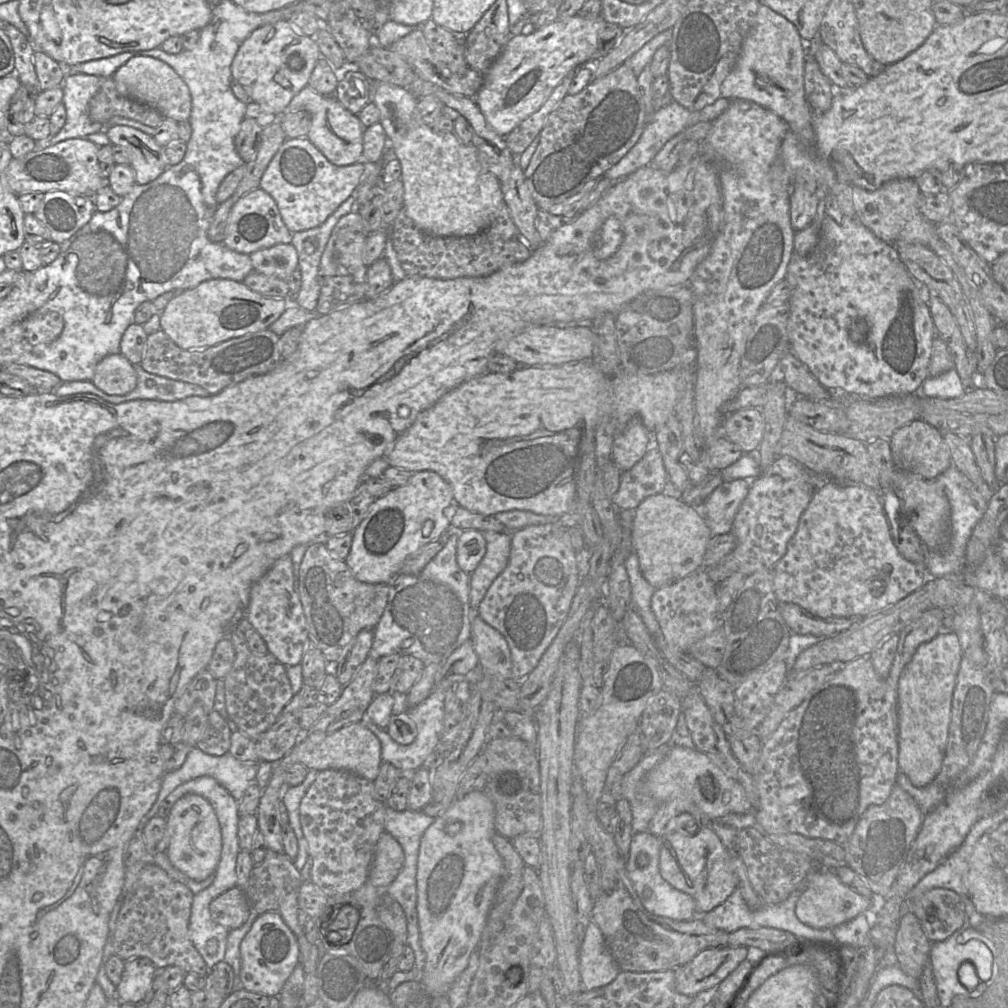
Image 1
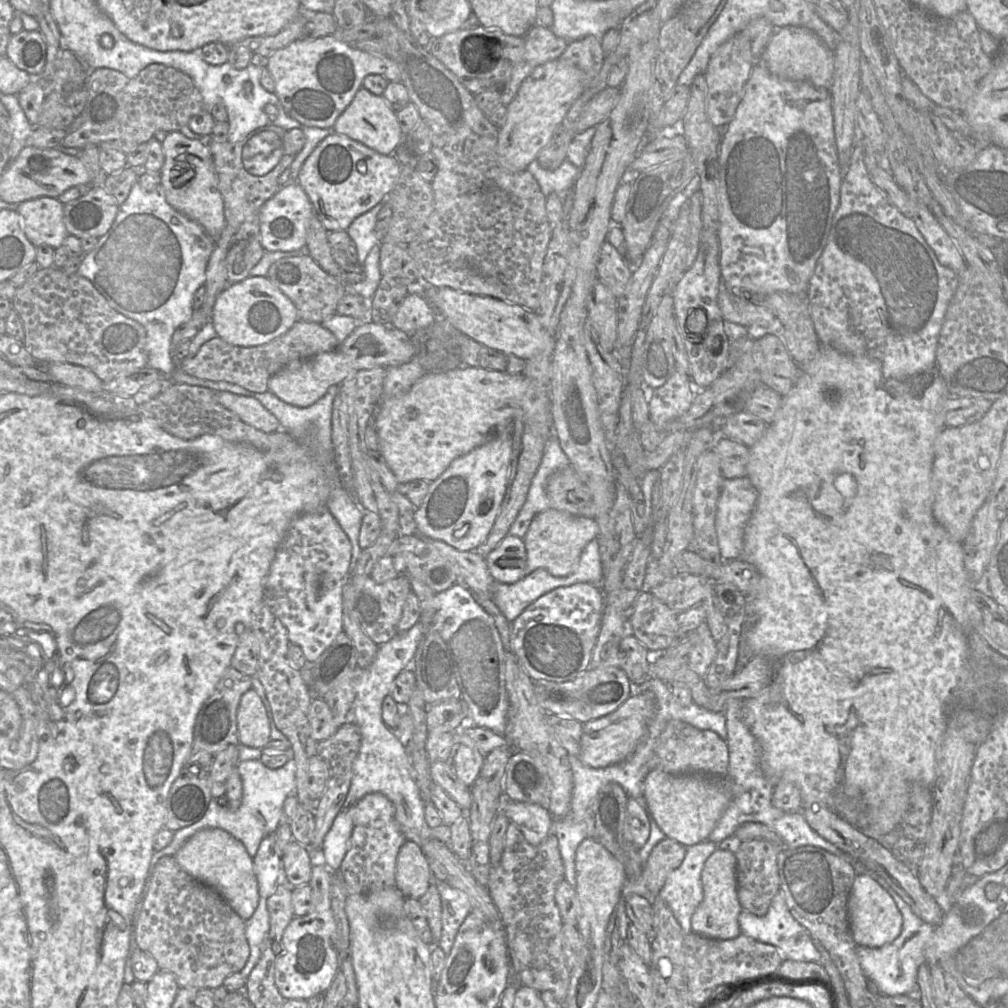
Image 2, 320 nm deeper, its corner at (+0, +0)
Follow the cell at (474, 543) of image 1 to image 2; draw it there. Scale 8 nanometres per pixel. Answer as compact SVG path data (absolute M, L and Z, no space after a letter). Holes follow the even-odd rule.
M507 535L485 558L494 581L513 584L526 576L527 554L523 538Z

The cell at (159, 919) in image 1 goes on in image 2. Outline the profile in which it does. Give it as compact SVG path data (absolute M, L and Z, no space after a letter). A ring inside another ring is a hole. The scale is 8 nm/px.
M175 856L160 858L148 879L136 914L133 943L134 947L140 948L156 960L159 970L172 973L179 987L194 991L221 986L227 976L244 968L250 954L245 935L245 920L215 889L185 872Z

